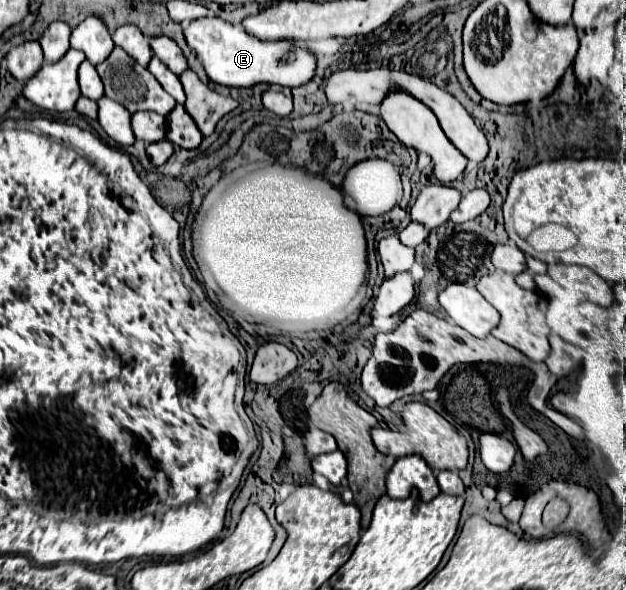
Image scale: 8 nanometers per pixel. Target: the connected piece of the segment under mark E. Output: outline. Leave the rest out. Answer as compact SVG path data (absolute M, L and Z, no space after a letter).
M201 17L189 23L189 27L183 29L187 45L197 53L201 59L207 75L211 81L227 87L251 87L255 83L279 83L285 87L297 87L305 85L315 75L315 57L307 49L293 47L291 41L259 41L245 33L241 27L235 27L223 19L217 17Z

